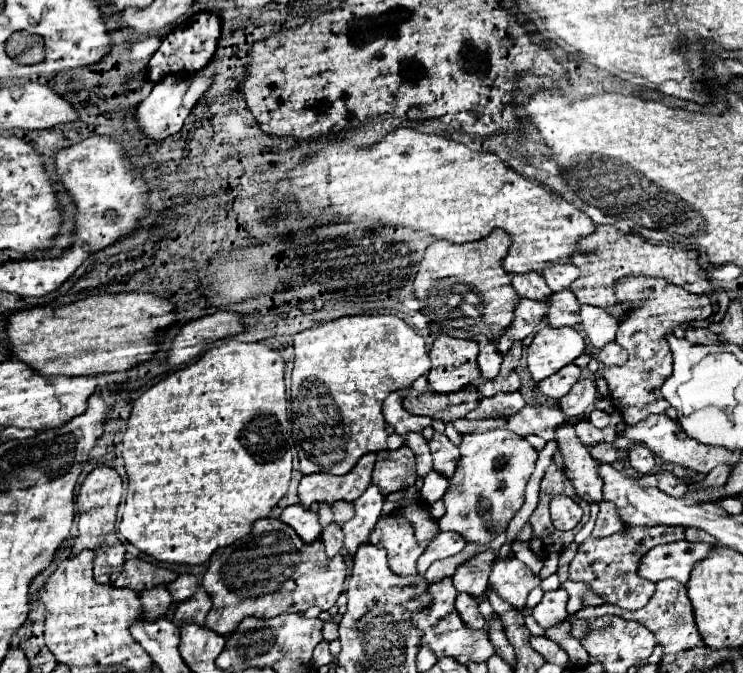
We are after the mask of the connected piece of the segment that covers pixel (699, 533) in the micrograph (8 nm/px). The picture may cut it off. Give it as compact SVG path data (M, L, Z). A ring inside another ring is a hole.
M686 528L686 540L690 542L706 542L706 544L714 544L714 536L706 534L704 530L698 530L698 528Z

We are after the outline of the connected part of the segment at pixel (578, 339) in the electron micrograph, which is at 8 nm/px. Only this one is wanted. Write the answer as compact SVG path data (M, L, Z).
M544 326L528 346L528 370L536 382L584 354L584 336L574 328Z

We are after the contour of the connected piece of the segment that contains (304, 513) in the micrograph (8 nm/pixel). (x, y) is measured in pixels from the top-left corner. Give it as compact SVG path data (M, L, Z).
M300 504L286 506L280 514L280 520L286 522L288 526L292 526L298 532L298 536L302 536L304 542L314 542L322 534L322 526L318 524L316 512L310 508L304 508Z

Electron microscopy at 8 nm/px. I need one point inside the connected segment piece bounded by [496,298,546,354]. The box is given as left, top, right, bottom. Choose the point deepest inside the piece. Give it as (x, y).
(527, 315)

